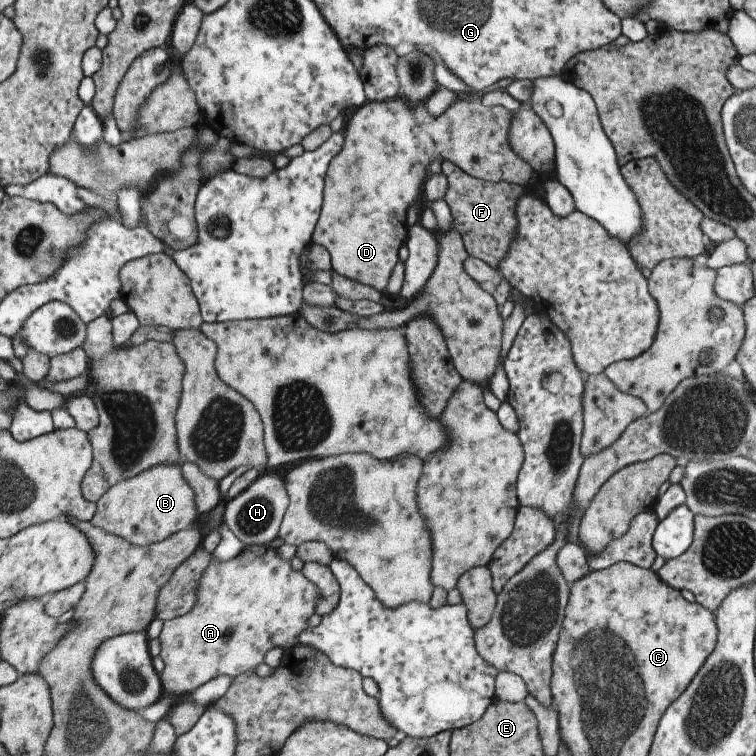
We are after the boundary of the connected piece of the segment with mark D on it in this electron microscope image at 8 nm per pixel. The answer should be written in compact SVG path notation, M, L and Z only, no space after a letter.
M396 97L392 100L383 101L367 101L363 104L356 112L350 122L346 124L346 128L342 129L344 142L342 150L334 156L330 161L329 167L327 168L325 174L325 183L323 184L323 203L321 206L321 211L318 217L318 222L316 223L313 235L312 244L322 245L330 253L331 256L331 268L336 271L340 276L349 278L350 280L365 284L368 287L375 288L380 293L383 292L384 288L387 288L388 281L391 277L391 272L394 266L399 261L398 250L405 244L407 239L407 210L410 204L416 201L416 196L422 189L425 182L426 176L430 173L428 170L428 165L431 160L440 158L441 160L446 160L453 162L458 165L466 174L476 177L477 179L482 179L485 181L490 181L497 183L504 181L513 185L518 185L524 188L531 187L532 182L532 167L525 160L522 160L509 145L509 128L513 117L507 108L504 107L485 107L481 104L480 100L472 101L457 101L449 110L443 112L440 116L431 117L428 111L425 109L425 102L417 103L416 105L410 105L406 98Z

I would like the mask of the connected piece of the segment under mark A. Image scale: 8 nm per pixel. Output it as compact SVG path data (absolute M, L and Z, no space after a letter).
M246 545L242 552L239 552L234 558L227 561L218 560L213 556L209 560L208 566L202 571L201 577L197 584L197 593L194 606L182 616L173 618L169 621L164 621L162 630L159 635L161 644L160 658L164 661L165 667L160 674L160 680L163 686L163 692L166 695L186 696L193 690L206 684L209 680L216 677L226 675L231 679L240 676L241 674L254 673L259 664L262 664L266 653L273 648L281 648L284 652L292 649L299 644L298 635L303 633L309 627L309 618L315 613L315 608L319 600L319 590L314 583L308 580L302 571L293 570L290 561L284 560L277 549L273 549L269 545Z

